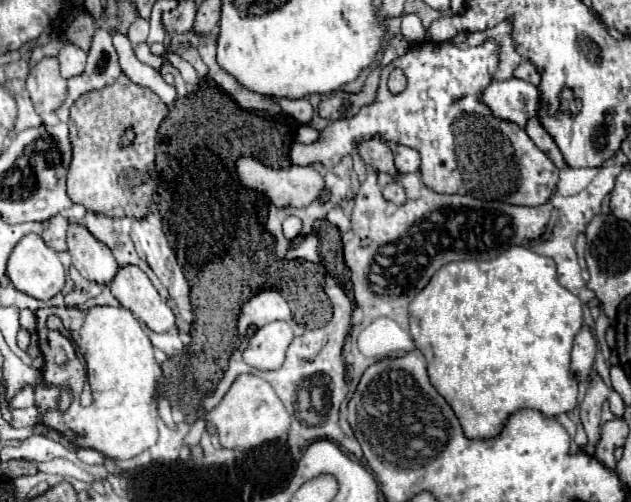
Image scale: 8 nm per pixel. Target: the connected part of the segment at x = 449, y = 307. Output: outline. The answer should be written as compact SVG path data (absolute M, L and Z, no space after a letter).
M512 246L504 254L496 256L494 260L486 260L484 266L488 266L488 270L444 270L444 266L442 266L432 276L428 286L424 290L420 290L414 296L414 300L410 302L410 334L416 342L416 348L428 360L430 382L438 390L438 394L452 406L454 414L458 416L458 420L462 424L464 436L472 438L472 440L488 440L488 438L498 436L502 432L504 424L508 422L508 418L520 410L538 410L546 418L556 418L560 414L574 410L574 406L578 402L578 382L570 370L570 352L572 352L574 336L582 326L582 302L572 292L568 292L564 286L558 284L556 262L552 262L552 258L536 254L528 248Z

